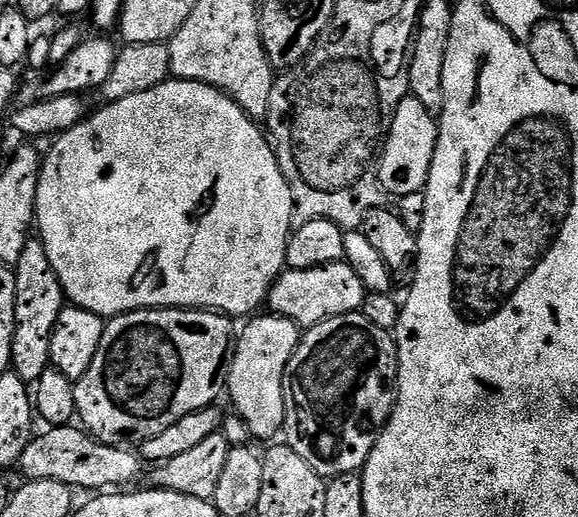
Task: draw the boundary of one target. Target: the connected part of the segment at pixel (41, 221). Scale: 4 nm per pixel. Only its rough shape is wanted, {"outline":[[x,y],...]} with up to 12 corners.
{"outline":[[170,77],[56,135],[38,238],[73,307],[248,317],[292,190]]}

